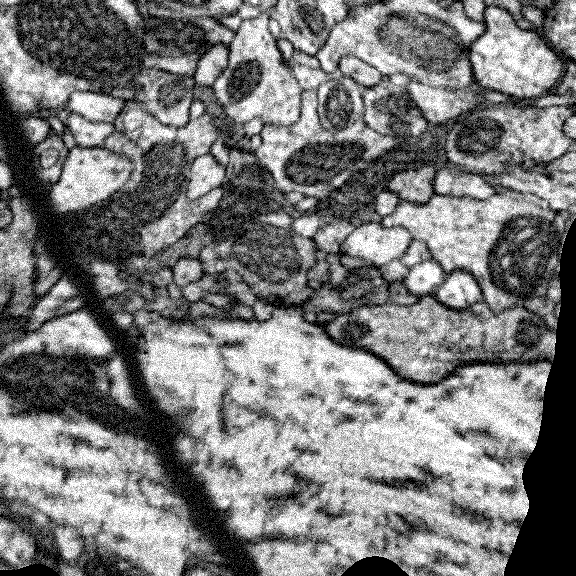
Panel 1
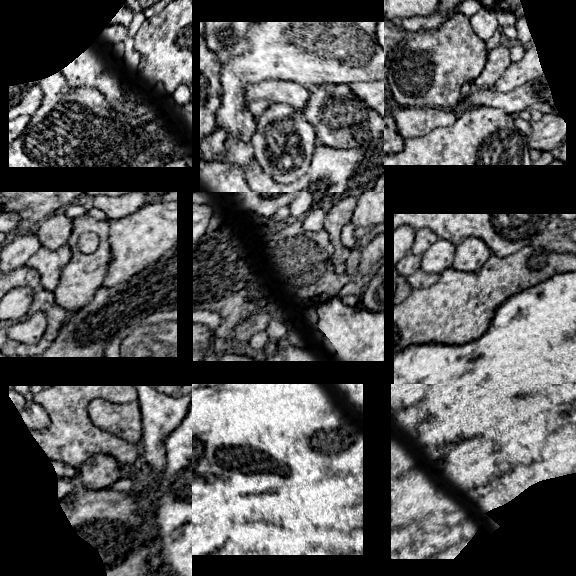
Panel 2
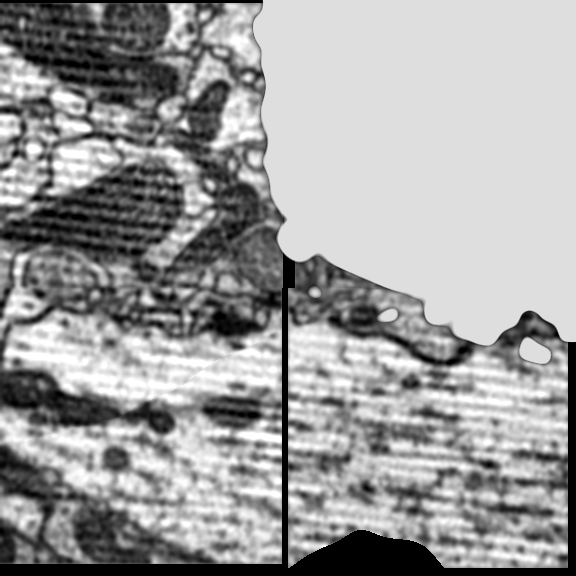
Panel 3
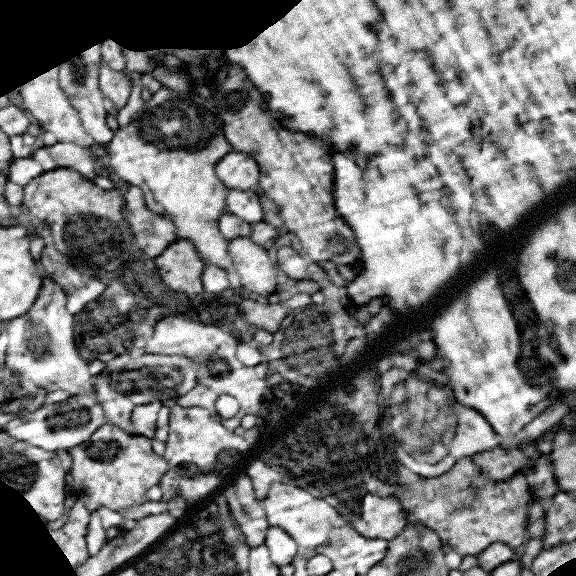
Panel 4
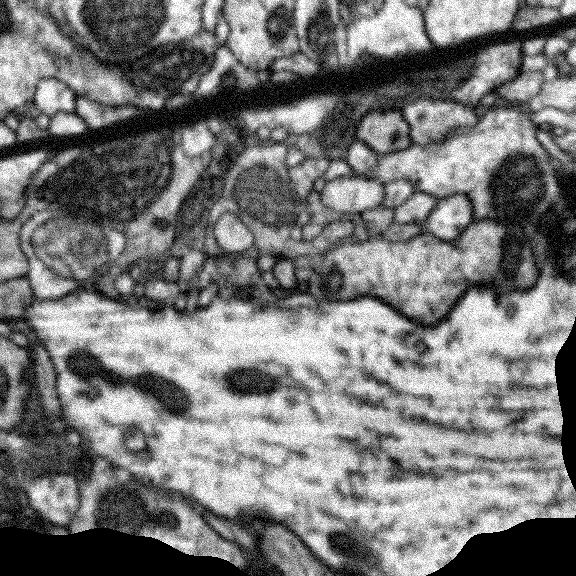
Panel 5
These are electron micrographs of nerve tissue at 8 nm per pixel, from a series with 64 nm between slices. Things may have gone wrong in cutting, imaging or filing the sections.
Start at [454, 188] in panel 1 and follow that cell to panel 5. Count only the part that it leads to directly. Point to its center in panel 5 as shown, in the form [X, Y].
[433, 120]

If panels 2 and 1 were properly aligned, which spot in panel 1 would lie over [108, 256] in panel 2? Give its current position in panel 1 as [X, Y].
[58, 180]

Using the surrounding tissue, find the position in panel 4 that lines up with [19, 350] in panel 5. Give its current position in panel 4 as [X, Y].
[557, 437]

